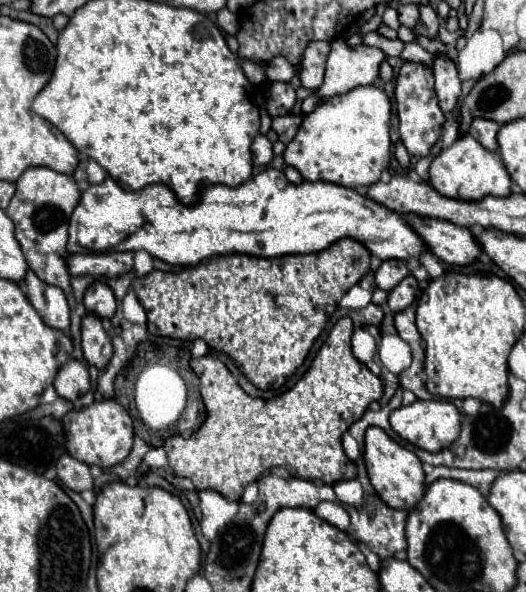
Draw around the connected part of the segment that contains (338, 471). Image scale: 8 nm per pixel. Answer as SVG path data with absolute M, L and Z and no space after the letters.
M343 317L335 323L331 329L327 341L323 343L321 351L313 359L309 371L297 381L293 389L287 393L275 397L275 399L255 399L249 397L237 383L237 379L229 373L225 363L219 359L205 355L199 359L191 359L191 369L201 371L201 397L207 407L207 419L205 423L189 437L183 439L181 435L173 435L165 441L163 449L167 451L169 467L179 477L189 477L197 491L211 489L221 493L229 501L241 501L243 489L257 481L261 471L267 471L271 467L285 467L293 477L309 479L309 481L321 481L327 485L333 485L341 479L355 479L357 469L355 463L351 463L343 451L341 435L363 417L371 401L379 401L383 395L383 383L379 377L375 377L361 361L355 359L351 353L351 335L353 335L353 321L349 317Z

